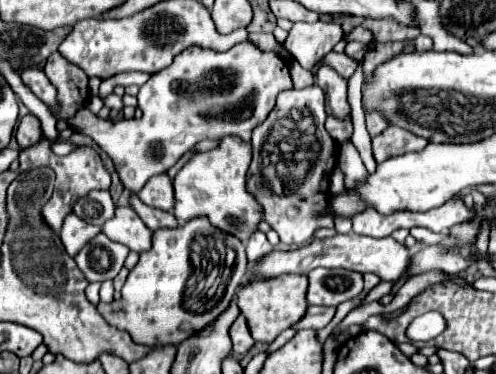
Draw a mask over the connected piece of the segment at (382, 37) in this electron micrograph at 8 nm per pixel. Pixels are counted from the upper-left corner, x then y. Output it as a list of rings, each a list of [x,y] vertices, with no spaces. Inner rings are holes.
[[[367,19],[363,27],[375,33],[375,41],[401,41],[419,35],[415,27],[401,27],[401,23],[393,23],[393,19],[377,19],[377,21]]]

